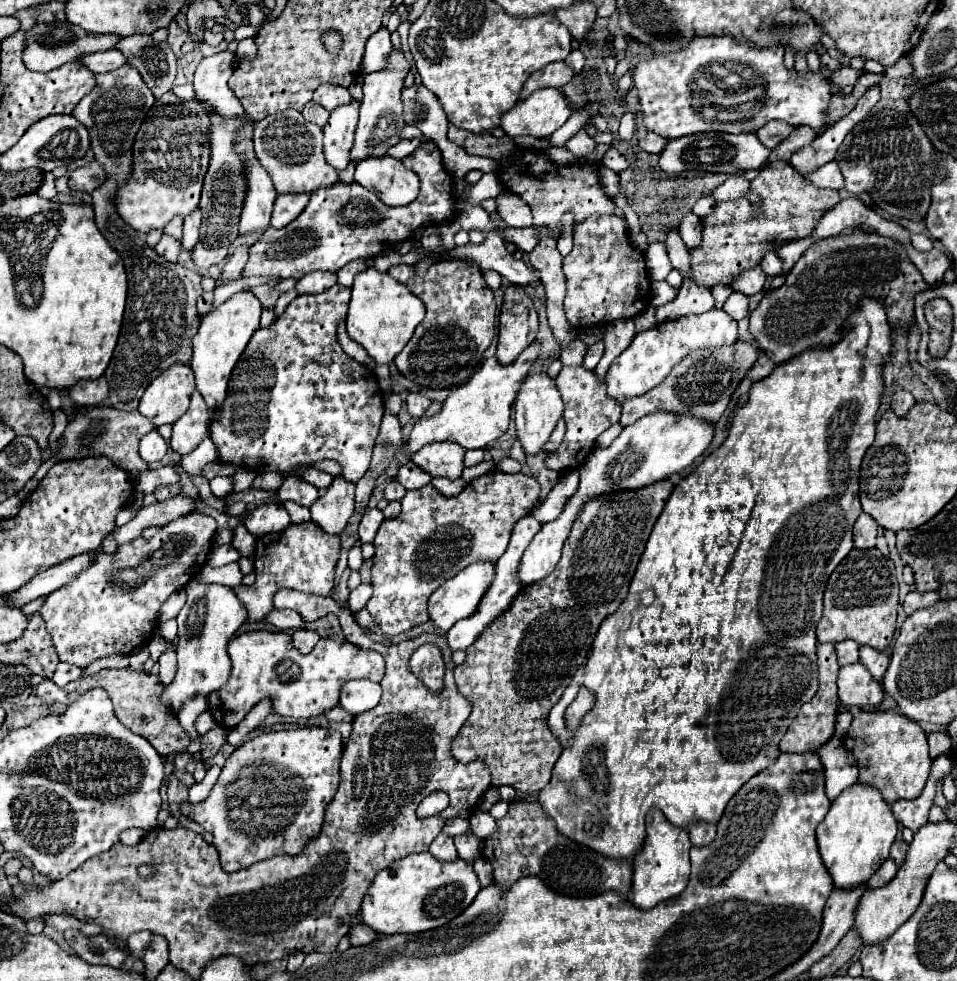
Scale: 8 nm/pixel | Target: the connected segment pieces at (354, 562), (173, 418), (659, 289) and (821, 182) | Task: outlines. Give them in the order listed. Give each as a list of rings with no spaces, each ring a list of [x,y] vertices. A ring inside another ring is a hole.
[[[357,539],[354,546],[349,551],[348,567],[351,569],[351,571],[359,571],[363,564],[361,544],[361,540]]]
[[[173,364],[149,384],[149,388],[145,390],[145,394],[141,398],[139,412],[145,414],[153,422],[153,426],[173,424],[187,412],[193,392],[195,392],[195,378],[193,378],[193,372],[189,370],[189,366],[187,364]]]
[[[665,280],[651,282],[651,306],[663,306],[671,302],[675,296],[677,296],[677,290],[673,290]]]
[[[829,162],[825,164],[823,168],[815,170],[813,174],[807,176],[809,182],[813,182],[815,186],[821,186],[821,188],[833,188],[833,186],[845,186],[845,178],[837,166],[837,162]]]

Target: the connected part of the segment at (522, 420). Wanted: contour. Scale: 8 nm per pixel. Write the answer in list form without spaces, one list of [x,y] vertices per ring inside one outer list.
[[[533,368],[527,378],[521,382],[515,396],[515,424],[517,438],[523,444],[523,450],[529,454],[545,454],[545,442],[553,432],[557,420],[563,416],[563,400],[557,390],[555,380],[541,368]]]

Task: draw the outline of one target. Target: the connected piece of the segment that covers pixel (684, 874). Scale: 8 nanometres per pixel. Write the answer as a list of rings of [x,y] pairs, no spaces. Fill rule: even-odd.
[[[651,808],[645,818],[647,824],[647,838],[641,852],[633,858],[633,886],[631,886],[631,900],[637,908],[651,910],[663,900],[669,900],[681,890],[685,890],[689,880],[689,834],[687,828],[673,826],[661,810]]]

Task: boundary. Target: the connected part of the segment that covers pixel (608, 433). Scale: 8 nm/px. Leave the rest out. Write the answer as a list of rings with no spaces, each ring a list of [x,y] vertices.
[[[613,424],[613,426],[607,428],[603,434],[599,434],[595,446],[597,446],[597,448],[607,448],[607,446],[619,436],[619,432],[622,430],[623,426],[621,426],[621,424]]]

